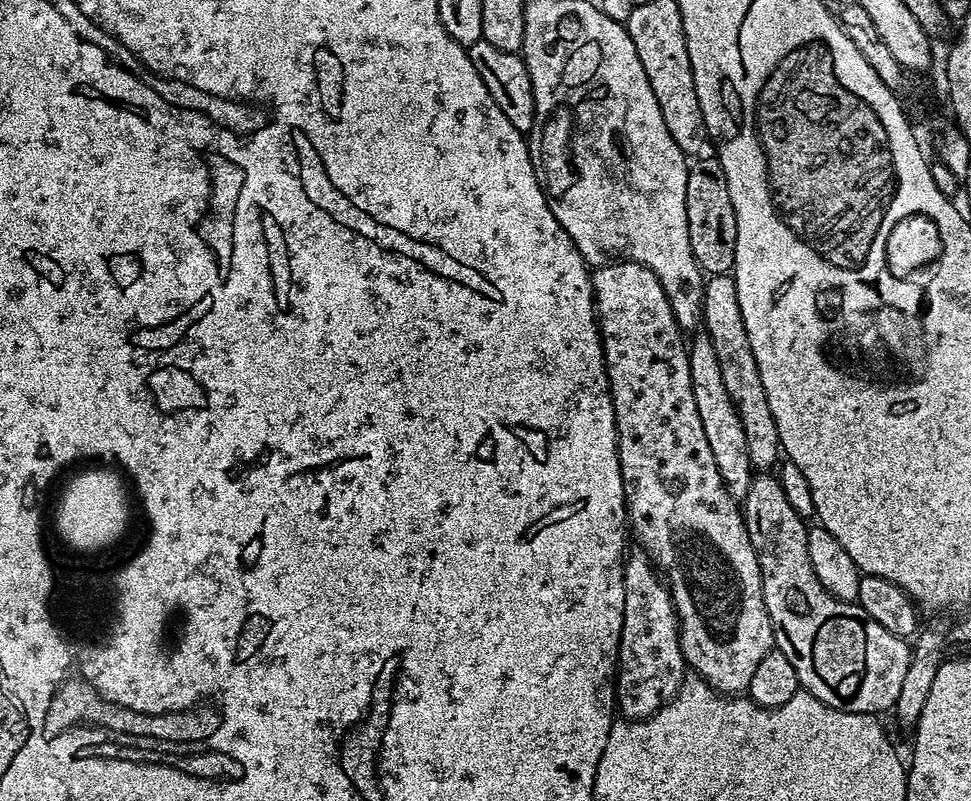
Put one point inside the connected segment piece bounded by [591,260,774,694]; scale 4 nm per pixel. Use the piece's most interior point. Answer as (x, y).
(690, 527)

